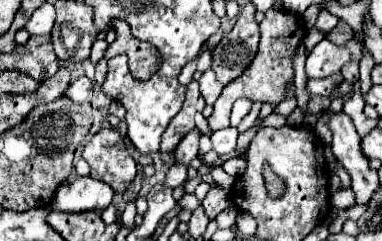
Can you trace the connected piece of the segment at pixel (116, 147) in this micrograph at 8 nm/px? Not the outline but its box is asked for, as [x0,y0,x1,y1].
[82,128,138,194]

